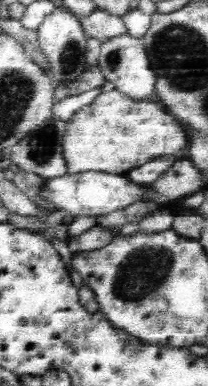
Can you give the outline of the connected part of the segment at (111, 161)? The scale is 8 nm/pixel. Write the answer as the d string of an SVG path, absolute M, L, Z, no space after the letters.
M117 89L100 93L89 105L81 107L72 119L67 121L62 139L63 155L67 162L67 173L71 175L84 171L99 171L113 175L124 175L129 170L141 167L159 157L177 157L186 155L190 139L181 122L172 116L158 100L136 100L133 96Z

